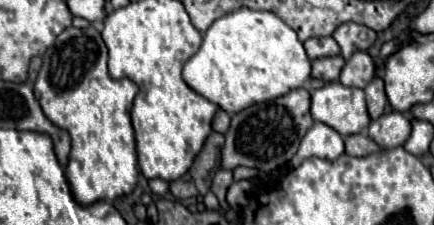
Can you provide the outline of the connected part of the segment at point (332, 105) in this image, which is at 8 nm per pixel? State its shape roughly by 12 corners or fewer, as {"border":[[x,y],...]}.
{"border":[[329,82],[311,92],[311,116],[341,136],[365,132],[361,88]]}

